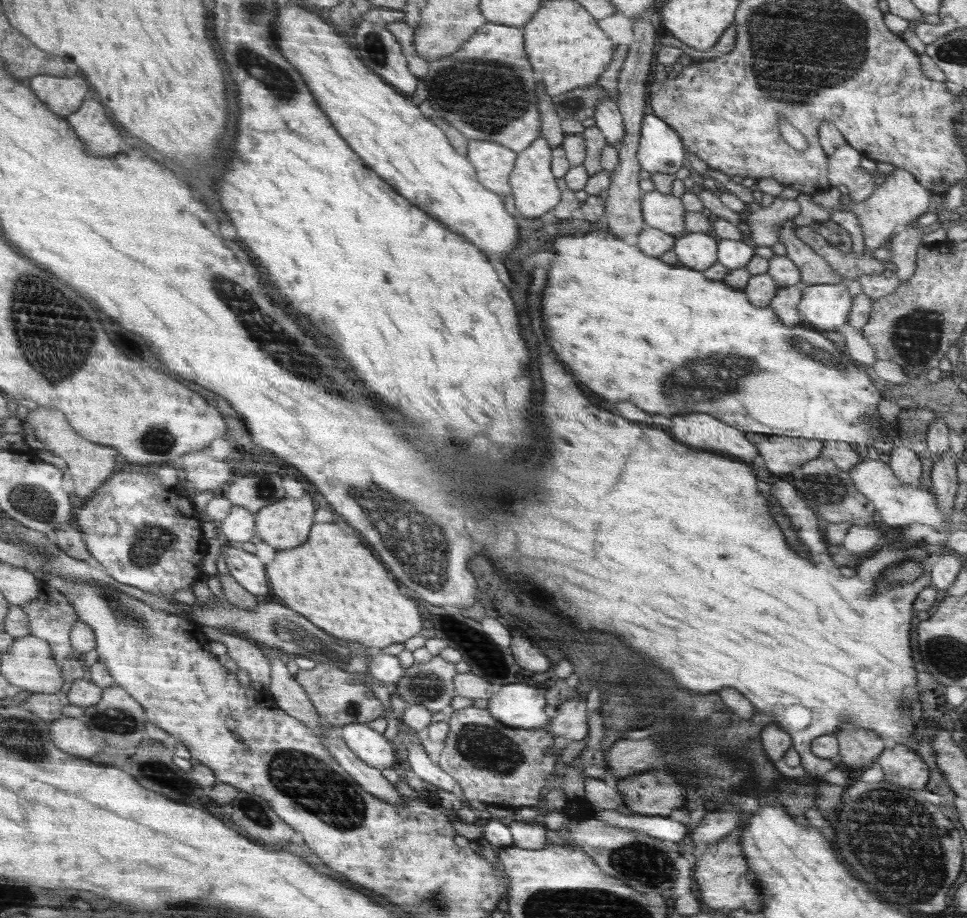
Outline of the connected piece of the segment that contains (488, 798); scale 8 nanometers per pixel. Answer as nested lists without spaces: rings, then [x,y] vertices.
[[[472,705],[453,712],[449,736],[440,754],[440,768],[461,786],[465,799],[476,798],[488,805],[534,806],[540,804],[542,786],[556,768],[558,753],[546,729],[519,729],[495,719],[488,709]]]

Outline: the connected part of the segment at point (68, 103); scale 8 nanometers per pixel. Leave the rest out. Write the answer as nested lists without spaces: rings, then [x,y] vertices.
[[[78,73],[69,78],[63,75],[43,74],[29,80],[36,94],[56,112],[68,118],[85,104],[90,92],[88,80]]]

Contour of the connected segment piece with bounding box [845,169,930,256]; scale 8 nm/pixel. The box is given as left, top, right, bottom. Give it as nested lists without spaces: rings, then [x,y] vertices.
[[[897,169],[888,174],[882,184],[877,185],[875,193],[866,201],[850,203],[845,211],[854,212],[857,216],[864,236],[864,250],[873,256],[876,248],[894,238],[896,226],[912,223],[914,218],[918,218],[928,210],[928,204],[930,204],[930,192],[920,182],[916,182],[916,178],[909,171]]]

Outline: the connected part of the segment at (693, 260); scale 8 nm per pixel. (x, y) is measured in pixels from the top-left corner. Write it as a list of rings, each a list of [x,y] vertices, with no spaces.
[[[692,232],[676,238],[672,249],[676,253],[678,265],[703,271],[716,262],[716,246],[719,246],[719,242],[708,233]]]

